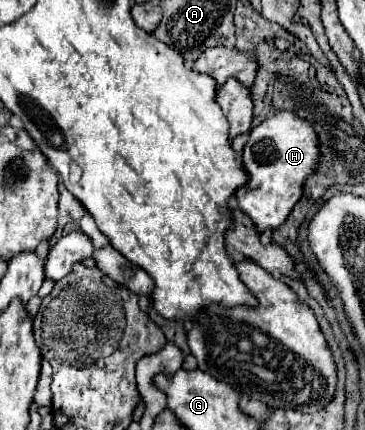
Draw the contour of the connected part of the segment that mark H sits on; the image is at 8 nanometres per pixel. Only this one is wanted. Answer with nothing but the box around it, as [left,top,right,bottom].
[235,113,319,233]

